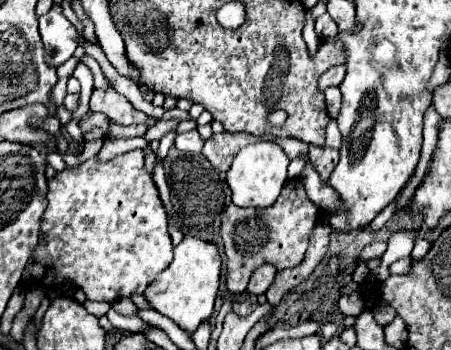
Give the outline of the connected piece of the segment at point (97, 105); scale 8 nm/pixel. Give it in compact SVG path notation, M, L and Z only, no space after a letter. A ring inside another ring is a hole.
M112 87L102 91L102 89L94 89L92 97L90 97L90 111L100 111L106 113L112 121L122 123L122 125L132 125L132 123L146 123L148 127L156 125L158 119L156 117L148 117L142 111L136 111L132 107L132 103L116 93Z

